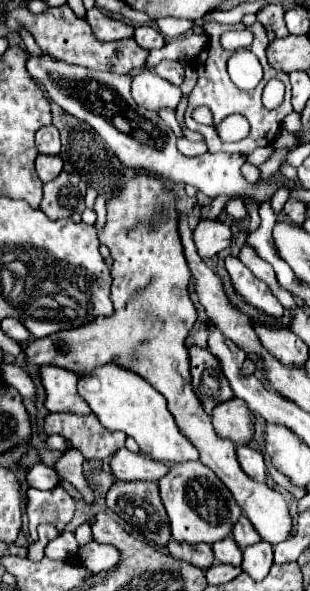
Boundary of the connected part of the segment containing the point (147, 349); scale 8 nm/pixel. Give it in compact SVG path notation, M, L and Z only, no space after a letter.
M137 175L125 189L107 203L107 223L99 233L99 241L105 243L115 259L111 265L113 285L127 289L127 273L155 273L153 281L137 297L111 297L115 315L101 317L83 325L81 329L53 333L43 339L33 339L25 347L25 363L29 365L57 365L77 375L91 373L97 365L119 363L141 377L145 377L165 399L179 431L193 443L201 455L201 463L207 465L233 493L235 501L249 517L263 541L277 545L289 539L291 517L285 497L267 483L251 481L239 469L235 457L235 445L229 439L221 439L209 415L199 405L197 395L191 389L189 357L185 339L195 323L195 307L189 299L189 267L183 257L183 247L177 233L177 207L173 193L155 177Z

